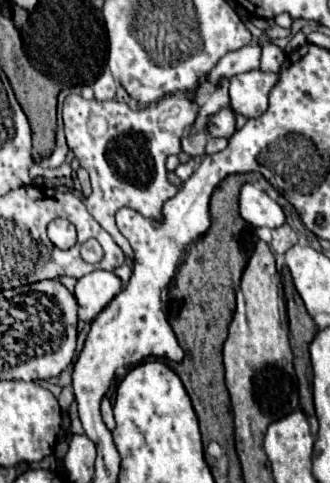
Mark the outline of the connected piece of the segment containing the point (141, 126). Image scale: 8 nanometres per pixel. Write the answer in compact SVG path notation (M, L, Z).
M78 94L66 96L62 116L68 148L90 174L92 182L92 194L86 198L86 208L118 246L122 246L122 238L116 238L114 214L120 208L132 208L146 218L162 220L164 202L178 192L178 188L166 178L168 170L164 162L170 154L178 154L182 150L180 138L184 130L194 124L196 114L198 106L188 94L166 96L138 112L116 100L98 102L94 98L84 100Z

